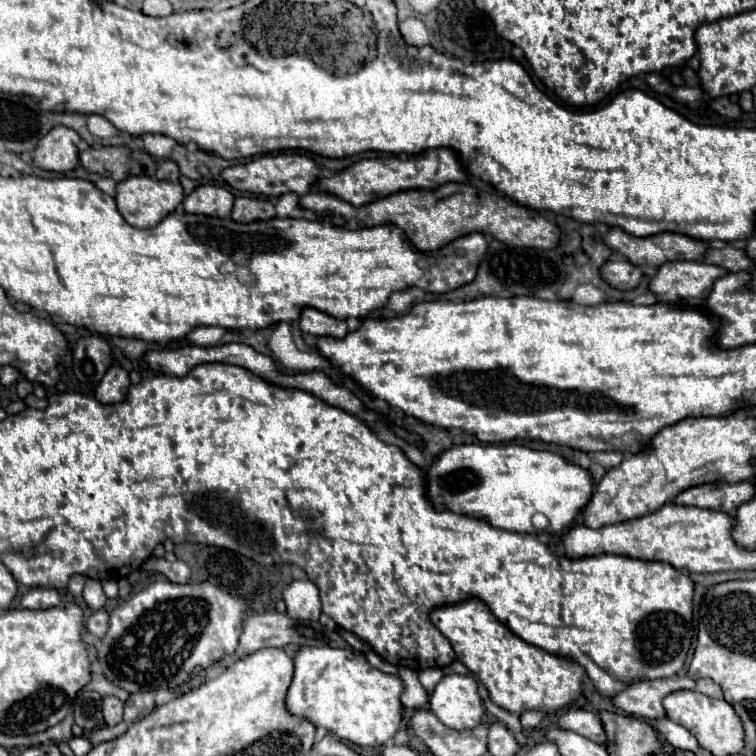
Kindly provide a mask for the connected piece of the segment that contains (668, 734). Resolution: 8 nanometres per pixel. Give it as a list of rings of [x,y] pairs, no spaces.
[[[660,718],[656,720],[656,726],[660,730],[660,734],[674,746],[674,748],[680,748],[680,750],[692,750],[692,752],[698,752],[700,750],[700,744],[698,740],[680,724],[668,720],[668,718]]]

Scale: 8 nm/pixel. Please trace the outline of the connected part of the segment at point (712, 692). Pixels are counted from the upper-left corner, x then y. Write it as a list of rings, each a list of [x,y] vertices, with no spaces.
[[[710,678],[698,680],[694,690],[700,692],[700,694],[706,694],[706,696],[710,696],[710,698],[722,698],[722,688],[720,688],[714,680],[710,680]]]

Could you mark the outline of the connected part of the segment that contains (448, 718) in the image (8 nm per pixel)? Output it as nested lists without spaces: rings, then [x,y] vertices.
[[[446,674],[430,694],[430,710],[452,730],[470,730],[482,722],[484,704],[472,674]]]

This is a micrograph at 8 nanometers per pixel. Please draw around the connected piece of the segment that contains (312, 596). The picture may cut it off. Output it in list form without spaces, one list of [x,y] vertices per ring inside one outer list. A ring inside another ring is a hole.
[[[294,580],[284,590],[284,602],[292,620],[320,618],[320,592],[310,580]]]

